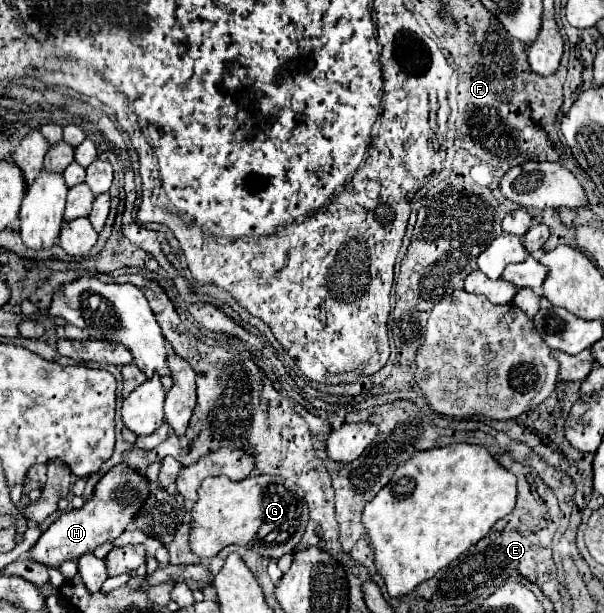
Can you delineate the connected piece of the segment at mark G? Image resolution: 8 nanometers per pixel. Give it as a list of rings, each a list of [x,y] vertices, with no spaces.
[[[224,476],[206,478],[198,488],[198,502],[192,508],[190,550],[200,558],[212,558],[230,544],[244,546],[268,560],[278,560],[300,542],[308,522],[304,492],[280,476],[250,476],[232,482]]]

